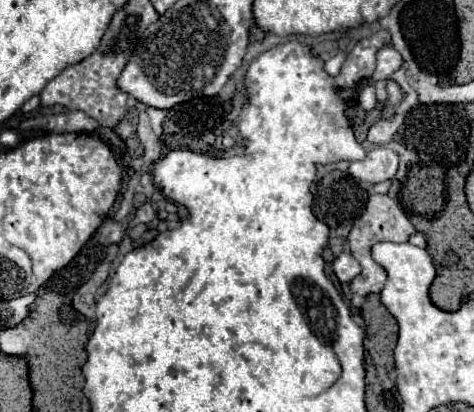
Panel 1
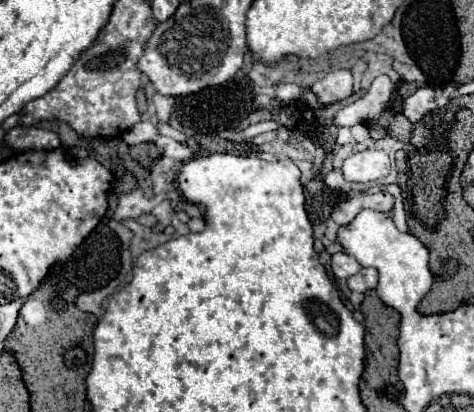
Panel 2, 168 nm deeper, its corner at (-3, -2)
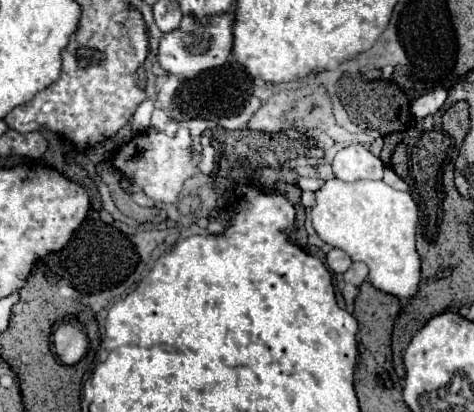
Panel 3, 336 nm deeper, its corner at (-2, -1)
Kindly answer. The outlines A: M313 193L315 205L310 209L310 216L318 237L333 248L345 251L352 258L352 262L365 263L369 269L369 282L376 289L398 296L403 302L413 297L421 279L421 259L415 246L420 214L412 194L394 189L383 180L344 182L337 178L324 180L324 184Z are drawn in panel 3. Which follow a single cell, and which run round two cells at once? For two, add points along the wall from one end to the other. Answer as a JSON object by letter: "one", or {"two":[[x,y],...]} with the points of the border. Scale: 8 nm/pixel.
{"A":"one"}

